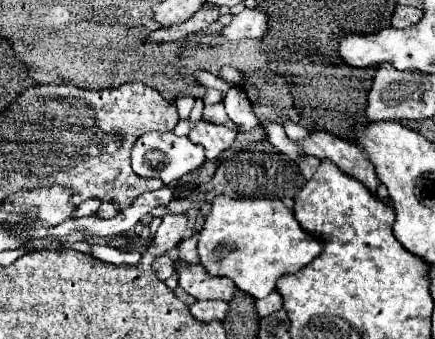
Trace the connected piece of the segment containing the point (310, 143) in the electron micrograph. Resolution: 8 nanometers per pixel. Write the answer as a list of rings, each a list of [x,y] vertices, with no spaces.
[[[312,132],[308,138],[300,140],[300,144],[304,146],[306,154],[312,154],[312,156],[316,156],[320,160],[330,160],[344,174],[356,178],[372,194],[376,194],[378,178],[376,178],[374,166],[368,164],[368,160],[364,158],[360,148],[356,148],[350,142],[340,140],[340,138],[336,138],[336,136],[328,134],[328,132]]]

